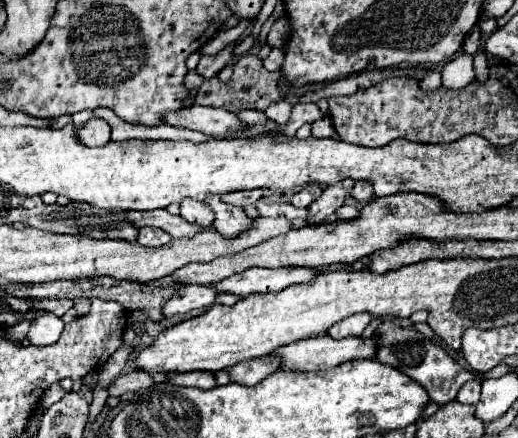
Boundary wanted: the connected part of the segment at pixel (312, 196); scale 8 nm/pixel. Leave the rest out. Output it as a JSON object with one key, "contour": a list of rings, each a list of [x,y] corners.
{"contour":[[[305,185],[301,191],[297,191],[289,197],[289,203],[295,207],[309,207],[321,195],[321,191],[323,189],[317,185]]]}

